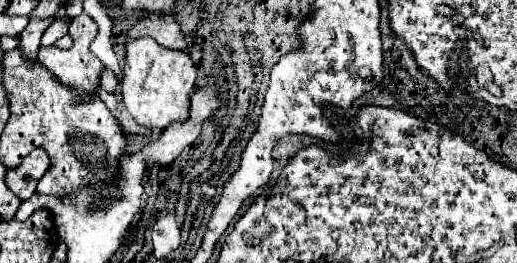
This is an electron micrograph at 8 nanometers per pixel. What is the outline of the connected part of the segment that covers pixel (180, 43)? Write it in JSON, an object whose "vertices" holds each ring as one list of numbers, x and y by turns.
{"vertices":[[146,16,140,18,134,28,128,32,130,38,150,36,160,46,170,50,188,50,188,44,180,32,178,22,172,16]]}

